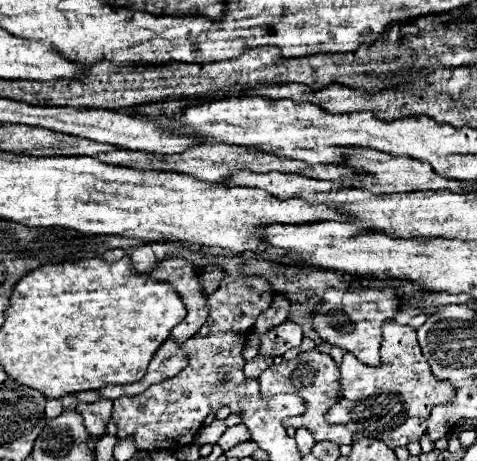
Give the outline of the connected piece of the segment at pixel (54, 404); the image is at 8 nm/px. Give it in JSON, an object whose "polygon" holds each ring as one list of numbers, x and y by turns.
{"polygon":[[48,399,45,406,45,417,52,420,64,411,64,407,59,399]]}

